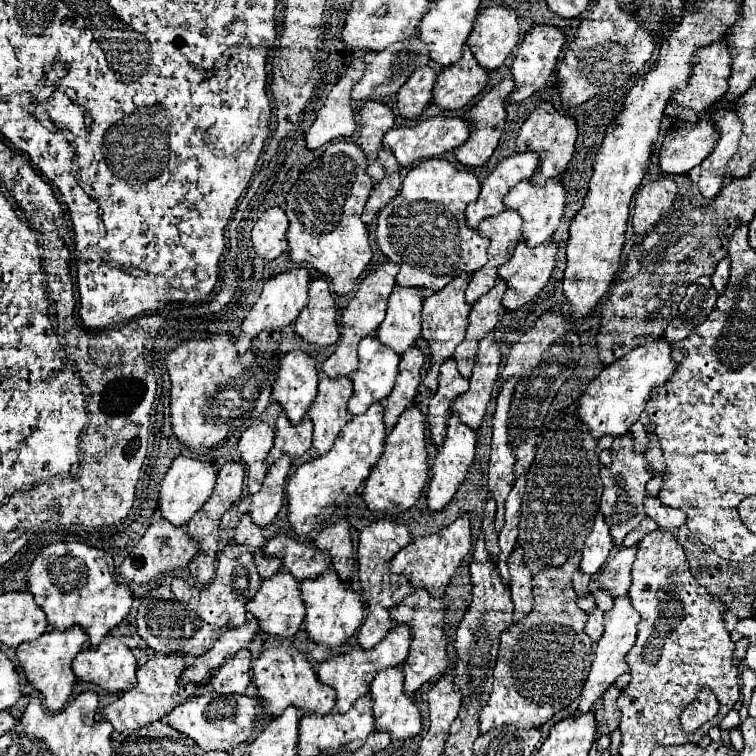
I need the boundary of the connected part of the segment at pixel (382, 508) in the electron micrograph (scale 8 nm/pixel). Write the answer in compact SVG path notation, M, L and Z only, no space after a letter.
M410 406L390 432L384 444L384 454L380 456L378 464L372 468L362 498L366 500L366 506L374 512L386 512L386 514L400 514L408 508L412 508L418 498L422 496L422 490L426 486L428 478L428 466L426 466L428 450L426 450L426 424L424 416L416 406Z

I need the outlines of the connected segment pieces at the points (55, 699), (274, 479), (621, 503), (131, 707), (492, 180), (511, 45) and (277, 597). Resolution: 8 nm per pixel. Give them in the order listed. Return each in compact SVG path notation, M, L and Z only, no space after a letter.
M72 628L68 632L52 630L52 632L46 632L44 636L40 636L38 640L24 642L24 644L20 644L20 648L16 648L16 658L22 666L28 682L42 694L42 702L44 702L46 710L58 712L68 702L72 686L76 682L72 676L72 660L82 650L86 640L88 640L88 636L84 636L84 630L80 630L80 628Z
M280 456L266 472L266 478L262 482L262 490L254 496L248 496L234 504L220 522L220 528L236 528L240 518L244 514L252 516L252 522L256 526L266 526L274 520L274 516L280 512L284 504L284 488L286 488L286 478L290 472L292 460L288 456Z
M630 434L614 440L610 450L612 450L612 464L600 468L600 478L604 486L602 500L600 500L600 512L606 516L608 526L612 528L614 544L622 544L624 536L646 518L644 498L646 498L646 484L652 478L652 468L646 462L644 454L634 452L634 440Z
M162 654L152 656L138 670L136 688L132 688L128 692L122 692L116 702L112 702L106 708L102 708L102 712L100 712L102 718L106 722L110 722L116 732L126 732L126 734L132 734L138 728L164 718L168 712L172 712L172 708L176 708L186 698L190 698L196 692L196 688L198 688L196 684L186 684L186 686L178 684L178 678L180 678L184 668L186 668L186 662L184 662L182 656L162 656Z
M518 152L504 158L494 172L484 180L480 196L466 208L468 228L476 228L480 220L496 216L504 210L504 196L522 180L530 180L538 164L536 152Z
M484 8L468 36L468 46L474 58L486 70L496 70L504 64L518 44L518 16L512 8Z
M282 570L262 582L254 600L250 600L246 604L246 610L248 610L248 614L252 614L258 620L258 626L262 632L280 636L280 638L292 638L304 622L304 602L300 600L298 582L294 580L294 576L290 572L282 572Z

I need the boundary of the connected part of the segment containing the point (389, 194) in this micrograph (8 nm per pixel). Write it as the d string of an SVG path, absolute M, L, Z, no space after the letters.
M380 148L378 152L378 162L384 166L386 178L382 182L378 182L374 186L374 190L370 192L370 198L364 206L364 214L362 214L362 222L370 224L374 220L374 216L378 214L378 210L388 204L400 190L402 178L400 178L400 166L396 166L396 158L392 156L392 152L388 152L386 148Z

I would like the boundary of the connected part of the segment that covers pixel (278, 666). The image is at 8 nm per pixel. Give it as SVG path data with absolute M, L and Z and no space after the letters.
M278 646L266 650L254 664L254 680L258 688L258 700L262 700L260 702L262 714L268 718L280 716L288 706L296 706L302 714L320 714L320 716L330 714L334 710L336 692L320 684L306 656L292 648Z

